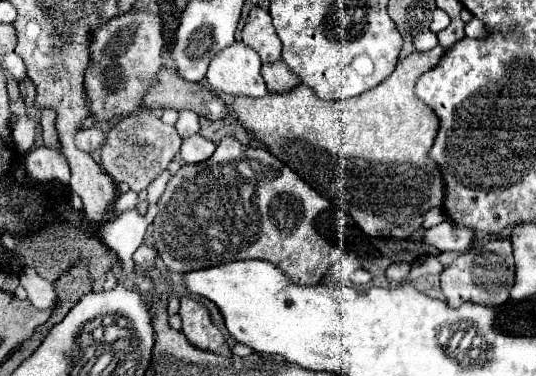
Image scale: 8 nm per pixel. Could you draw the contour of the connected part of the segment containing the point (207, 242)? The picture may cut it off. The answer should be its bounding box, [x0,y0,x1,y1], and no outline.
[153,137,345,285]

